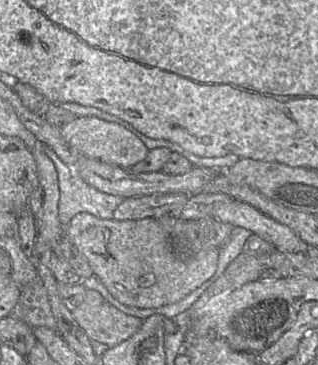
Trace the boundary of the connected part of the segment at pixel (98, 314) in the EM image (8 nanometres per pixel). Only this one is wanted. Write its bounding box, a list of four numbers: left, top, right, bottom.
[71,290,143,348]

